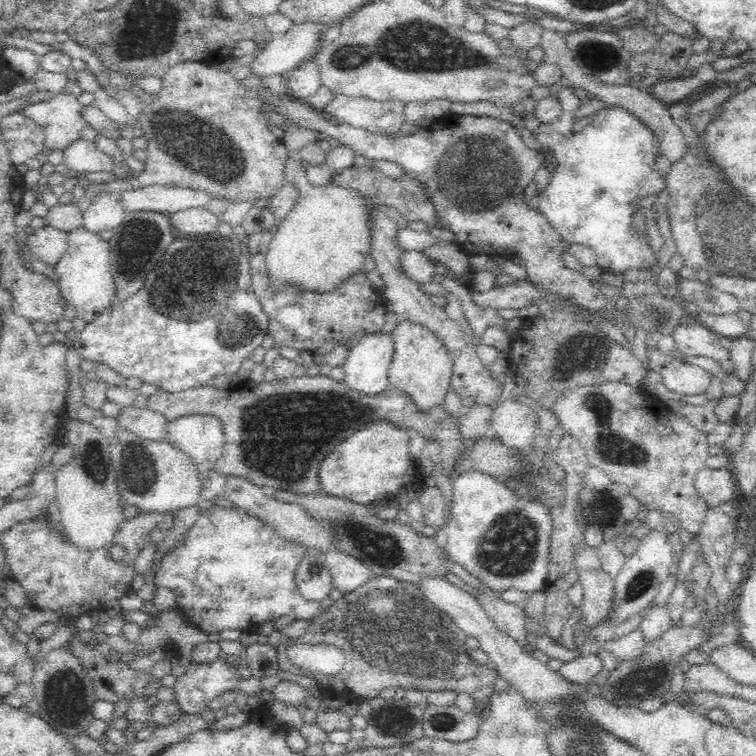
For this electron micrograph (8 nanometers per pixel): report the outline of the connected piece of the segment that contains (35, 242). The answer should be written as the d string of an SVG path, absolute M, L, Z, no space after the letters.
M46 225L28 236L26 246L35 261L42 261L53 268L67 247L67 234Z

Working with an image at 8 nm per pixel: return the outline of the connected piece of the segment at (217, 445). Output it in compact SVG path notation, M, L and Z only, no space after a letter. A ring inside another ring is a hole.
M187 414L166 423L166 441L185 452L197 465L202 482L213 477L214 466L221 455L225 441L222 422L212 414Z

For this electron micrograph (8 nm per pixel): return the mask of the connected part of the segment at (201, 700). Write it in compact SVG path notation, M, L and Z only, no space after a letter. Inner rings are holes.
M220 657L212 662L202 664L193 663L189 665L182 676L178 677L174 686L174 703L182 710L183 714L197 714L207 710L208 704L220 695L222 691L230 689L238 690L237 684L242 680L236 668L228 661Z

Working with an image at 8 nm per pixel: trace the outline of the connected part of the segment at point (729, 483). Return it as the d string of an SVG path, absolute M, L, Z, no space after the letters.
M699 468L693 476L695 489L708 507L716 507L736 498L737 490L730 468Z

